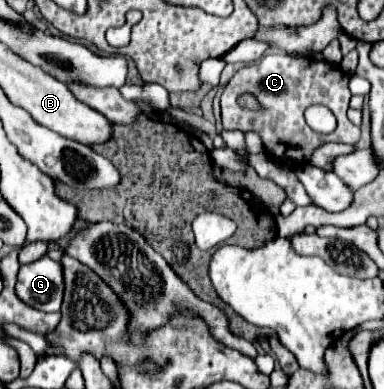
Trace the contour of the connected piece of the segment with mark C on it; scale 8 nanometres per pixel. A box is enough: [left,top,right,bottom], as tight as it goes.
[222,54,360,162]

